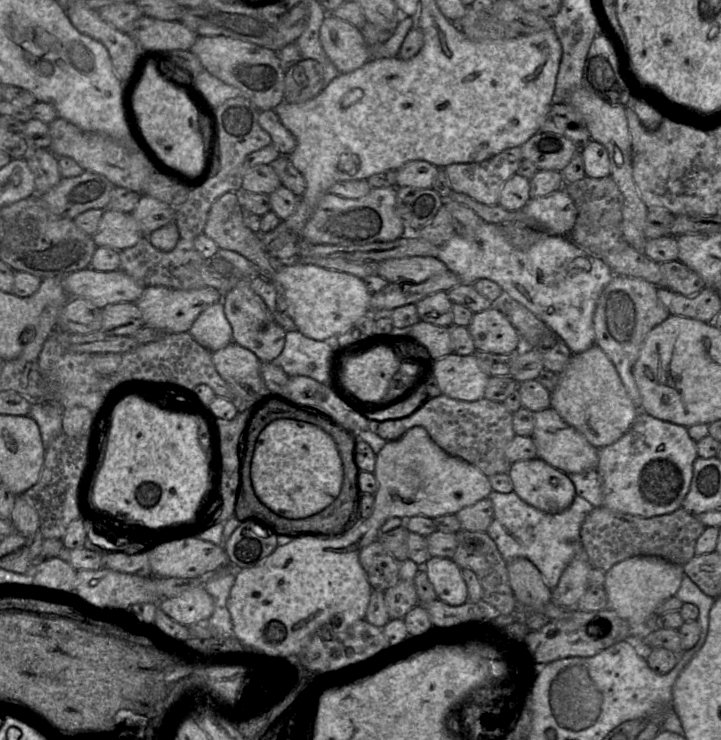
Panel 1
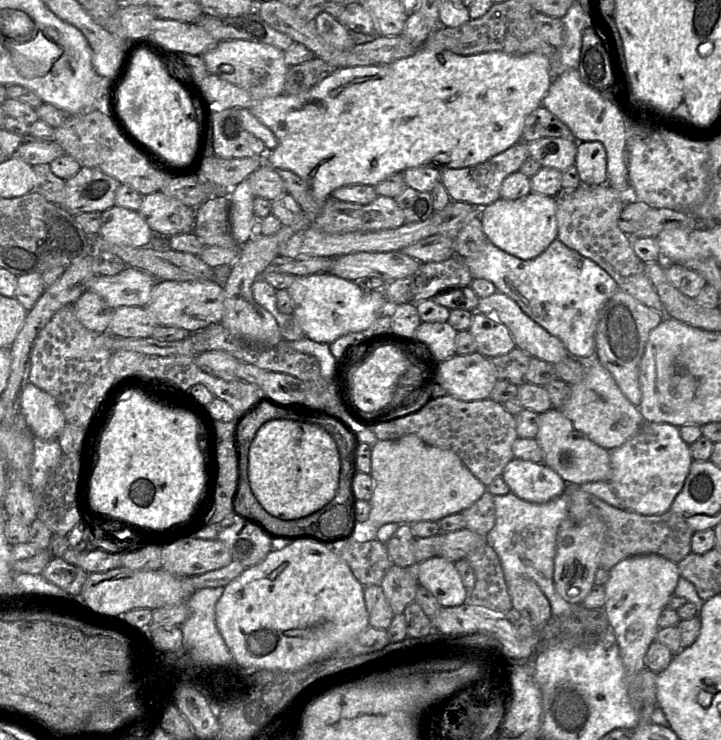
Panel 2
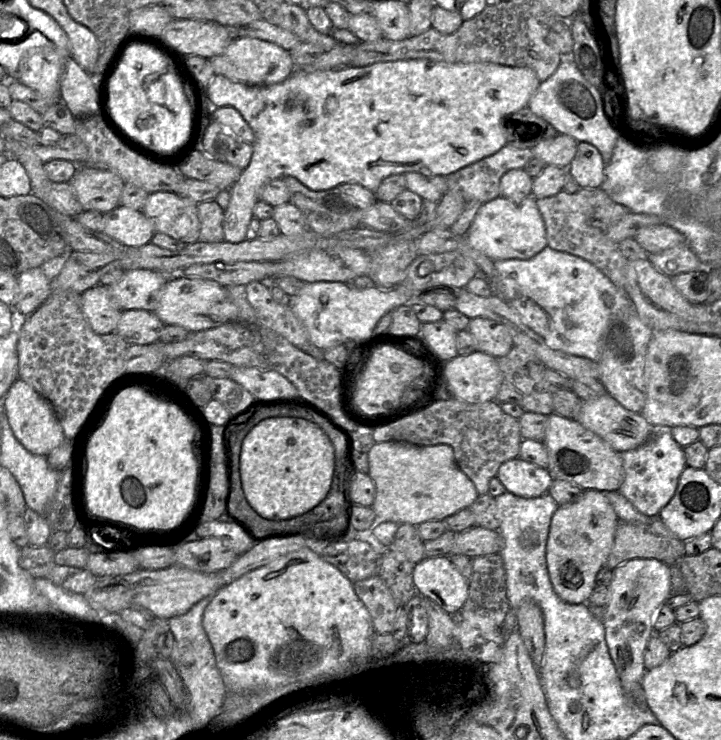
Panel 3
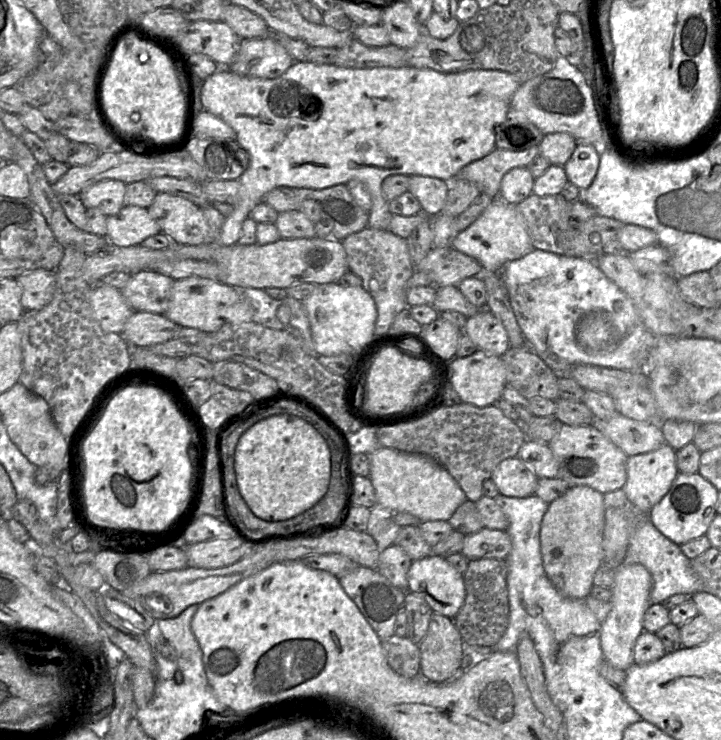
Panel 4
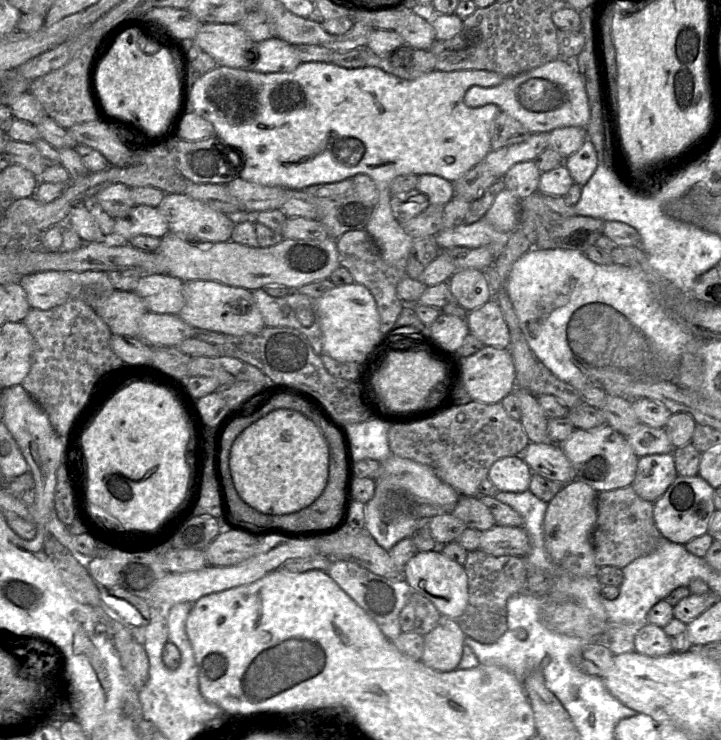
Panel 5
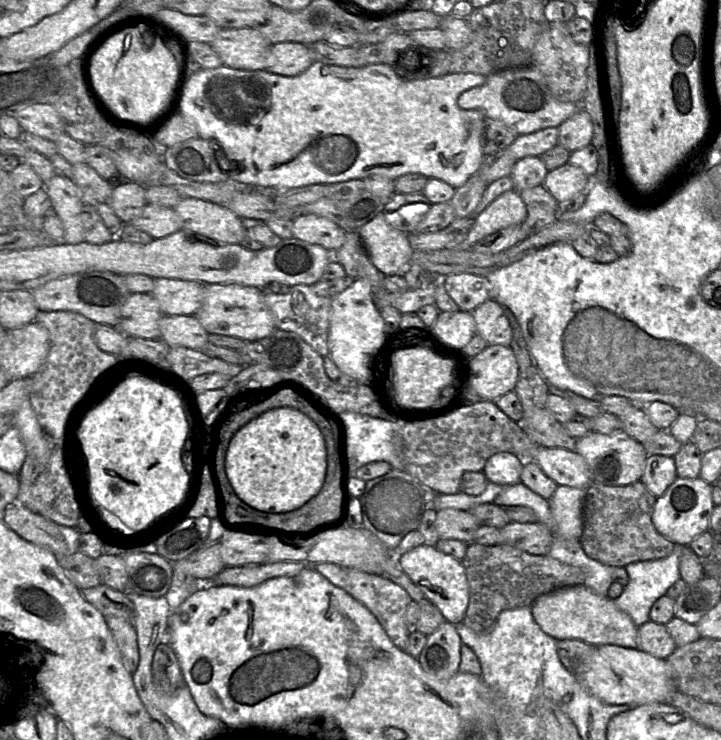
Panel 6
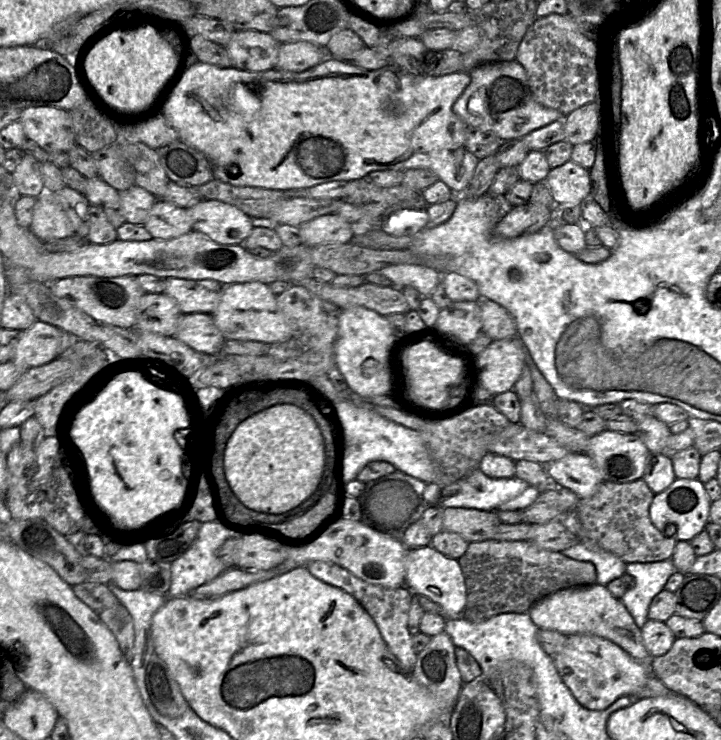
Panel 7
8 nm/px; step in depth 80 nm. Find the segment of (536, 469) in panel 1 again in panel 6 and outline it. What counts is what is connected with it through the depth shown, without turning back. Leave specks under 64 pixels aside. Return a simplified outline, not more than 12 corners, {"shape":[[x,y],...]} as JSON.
{"shape":[[514,453],[491,456],[483,468],[488,481],[520,482],[525,460]]}

